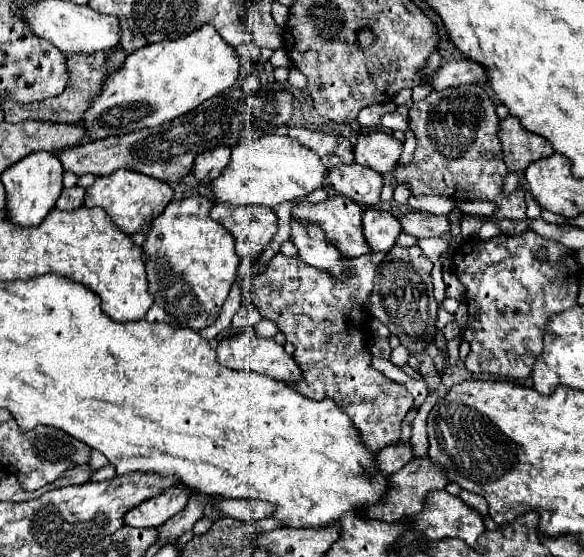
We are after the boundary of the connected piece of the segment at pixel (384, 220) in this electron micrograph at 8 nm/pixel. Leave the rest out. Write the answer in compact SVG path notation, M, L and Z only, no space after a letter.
M366 209L362 213L364 237L372 251L390 251L400 235L400 223L394 215L380 209Z

